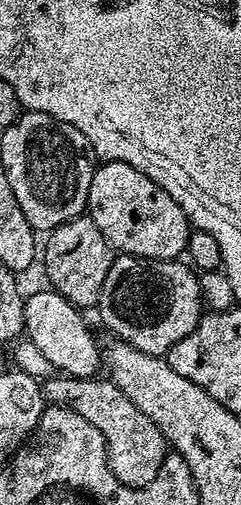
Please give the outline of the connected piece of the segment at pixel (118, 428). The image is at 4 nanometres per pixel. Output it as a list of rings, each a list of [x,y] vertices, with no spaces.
[[[60,375],[43,380],[42,386],[49,404],[74,409],[74,413],[86,417],[86,421],[102,433],[108,443],[108,468],[122,485],[145,487],[158,477],[158,469],[162,469],[165,457],[170,454],[168,442],[158,425],[154,425],[154,421],[150,421],[150,417],[146,417],[146,413],[142,413],[142,409],[138,409],[138,405],[134,405],[134,401],[130,401],[130,397],[126,397],[111,379],[74,379]]]

